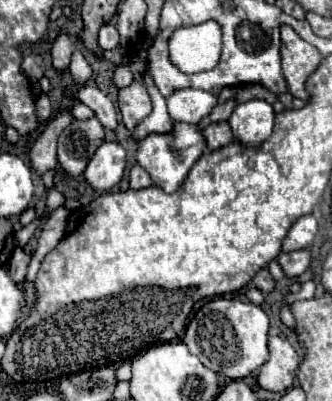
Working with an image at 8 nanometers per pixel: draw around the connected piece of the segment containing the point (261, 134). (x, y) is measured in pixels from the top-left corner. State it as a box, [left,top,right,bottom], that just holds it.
[228,100,274,146]

